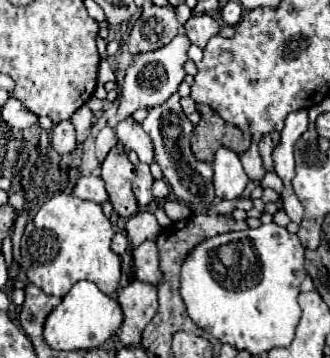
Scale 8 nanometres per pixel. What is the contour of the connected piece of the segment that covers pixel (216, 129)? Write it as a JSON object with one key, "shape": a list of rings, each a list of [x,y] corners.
{"shape":[[[199,104],[197,106],[197,112],[201,114],[201,122],[193,128],[193,136],[191,136],[191,148],[193,148],[193,154],[199,158],[199,160],[203,160],[203,162],[213,162],[213,154],[221,148],[221,146],[227,146],[227,148],[231,148],[231,150],[235,150],[237,154],[243,154],[249,146],[245,144],[245,136],[243,136],[243,132],[237,128],[237,126],[231,126],[231,124],[227,124],[219,114],[215,114],[209,106],[205,106],[205,104]]]}

